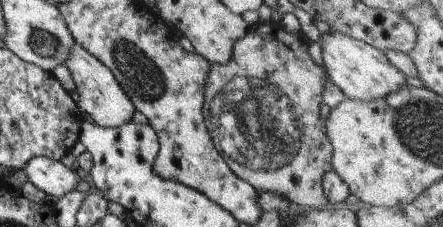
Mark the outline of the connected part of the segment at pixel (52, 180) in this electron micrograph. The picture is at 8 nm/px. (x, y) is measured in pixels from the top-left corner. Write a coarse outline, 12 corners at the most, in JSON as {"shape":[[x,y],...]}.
{"shape":[[48,157],[23,166],[28,182],[58,199],[74,191],[76,171]]}

